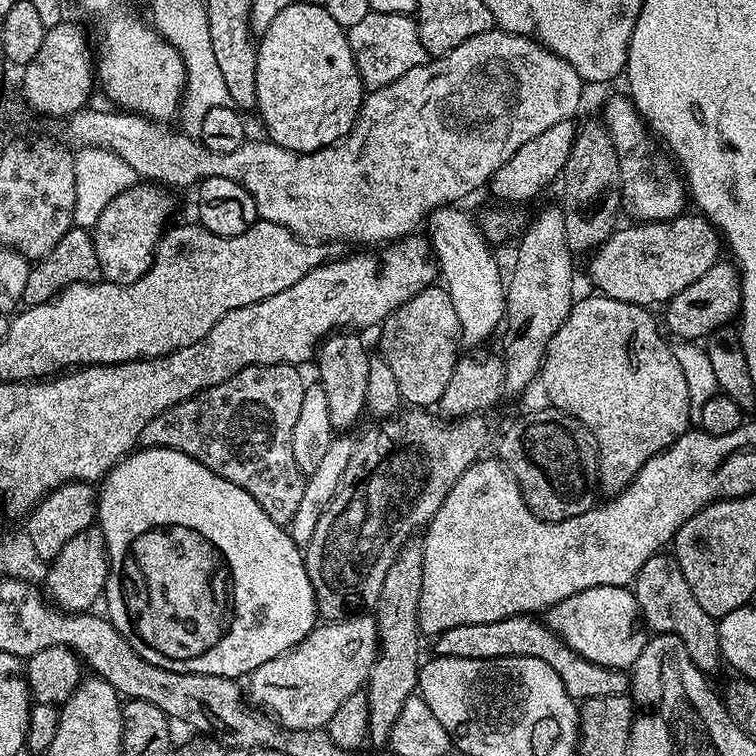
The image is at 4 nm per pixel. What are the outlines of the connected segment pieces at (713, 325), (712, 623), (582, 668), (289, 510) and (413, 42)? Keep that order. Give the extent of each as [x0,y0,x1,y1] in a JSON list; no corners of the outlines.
[[662,262,740,342],[634,554,722,674],[434,614,630,702],[140,364,306,525],[347,12,428,89]]

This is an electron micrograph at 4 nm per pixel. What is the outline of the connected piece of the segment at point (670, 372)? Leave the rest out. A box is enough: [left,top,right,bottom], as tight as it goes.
[539,294,694,494]

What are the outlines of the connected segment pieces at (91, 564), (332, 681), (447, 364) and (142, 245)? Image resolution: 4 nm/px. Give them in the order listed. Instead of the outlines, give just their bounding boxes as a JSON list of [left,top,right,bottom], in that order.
[[43,526,108,612],[246,614,380,730],[378,287,462,410],[92,182,176,284]]

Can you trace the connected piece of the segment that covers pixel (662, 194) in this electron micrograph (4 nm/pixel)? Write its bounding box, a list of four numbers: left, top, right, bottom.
[602,95,686,222]

